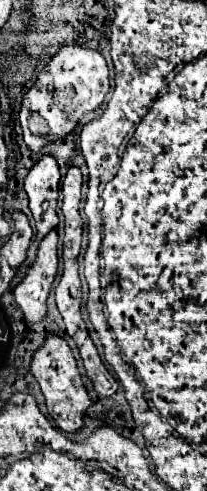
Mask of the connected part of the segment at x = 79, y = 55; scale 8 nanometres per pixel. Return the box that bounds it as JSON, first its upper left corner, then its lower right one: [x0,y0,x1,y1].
[21,45,109,145]

